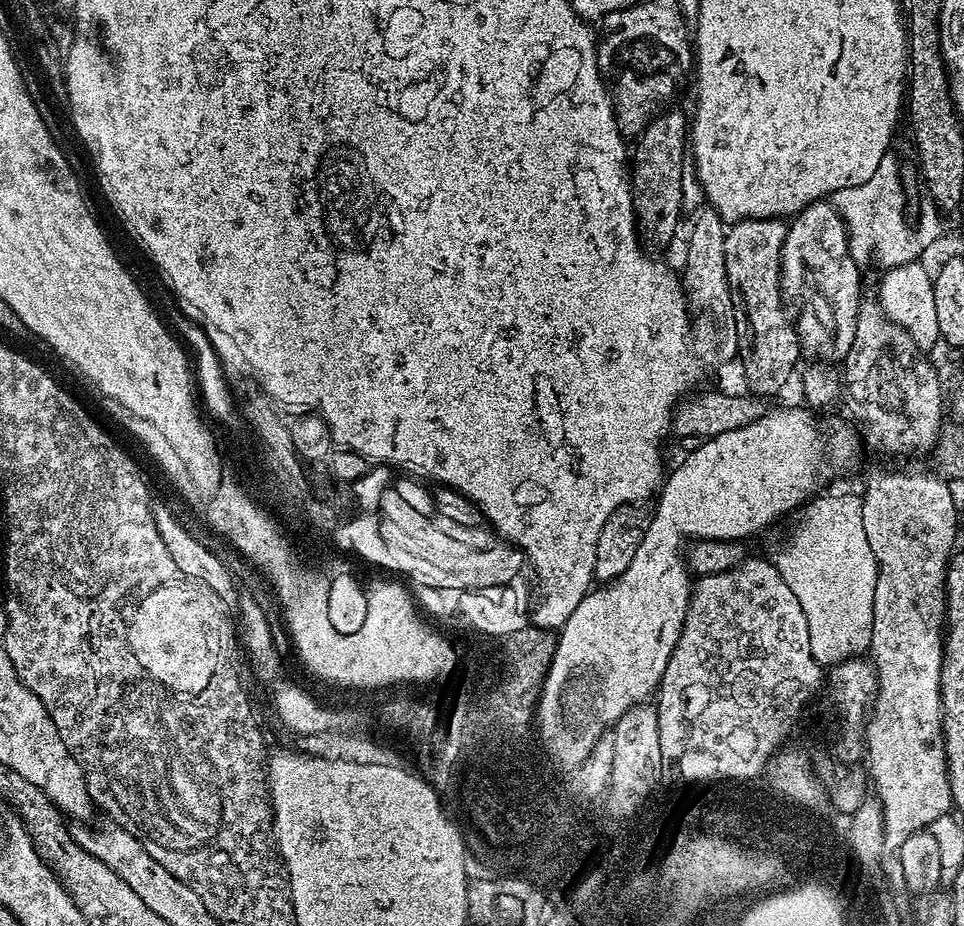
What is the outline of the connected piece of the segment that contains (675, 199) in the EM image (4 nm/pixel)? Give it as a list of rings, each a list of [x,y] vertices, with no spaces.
[[[661,111],[640,133],[630,156],[630,179],[632,182],[632,205],[636,211],[636,223],[648,231],[648,236],[656,244],[668,244],[676,232],[676,223],[682,217],[682,160],[690,148],[690,120],[680,112]]]

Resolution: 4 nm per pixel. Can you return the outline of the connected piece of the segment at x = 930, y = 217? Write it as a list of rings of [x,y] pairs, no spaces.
[[[884,156],[882,162],[878,162],[878,170],[874,170],[874,175],[862,182],[862,186],[838,190],[830,197],[830,202],[848,228],[850,254],[861,266],[867,266],[872,256],[876,256],[884,270],[919,261],[920,255],[944,232],[941,213],[932,206],[921,210],[916,228],[908,225],[904,217],[904,184],[900,181],[900,168],[894,156]]]

